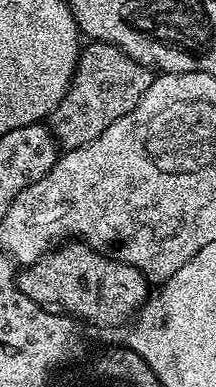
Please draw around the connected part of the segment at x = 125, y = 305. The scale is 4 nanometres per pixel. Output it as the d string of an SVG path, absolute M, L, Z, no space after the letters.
M69 240L44 254L38 262L28 263L25 270L16 275L17 286L31 301L46 308L56 308L62 314L68 314L82 323L93 326L121 326L132 323L140 309L150 297L150 283L141 271L131 264L122 262L116 256L110 256L94 248L84 240Z

